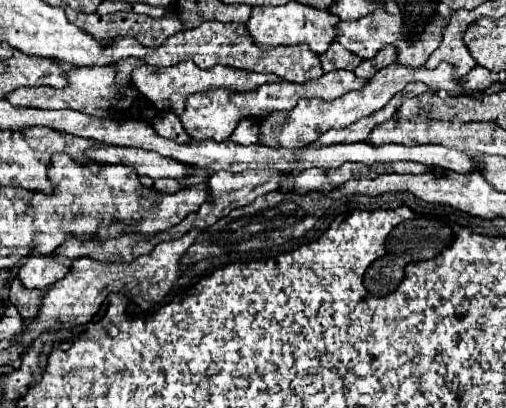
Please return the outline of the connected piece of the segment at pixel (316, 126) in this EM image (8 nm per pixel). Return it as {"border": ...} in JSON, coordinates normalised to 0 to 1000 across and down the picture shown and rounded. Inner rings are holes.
{"border":[[[775,154],[763,169],[751,169],[719,218],[708,223],[688,223],[676,238],[664,238],[656,248],[640,248],[640,243],[593,243],[589,257],[577,272],[542,272],[526,297],[518,297],[514,306],[514,350],[530,355],[530,360],[589,360],[589,355],[609,355],[617,346],[625,346],[636,326],[644,326],[648,316],[676,316],[688,311],[696,301],[704,301],[715,287],[735,282],[739,272],[755,267],[787,223],[794,223],[802,213],[802,203],[810,199],[834,199],[842,203],[850,218],[862,223],[881,223],[881,228],[897,228],[897,233],[925,233],[921,218],[913,218],[913,189],[901,184],[901,164],[893,154],[870,154],[862,169],[846,169],[846,164],[802,164],[791,154]]]}

